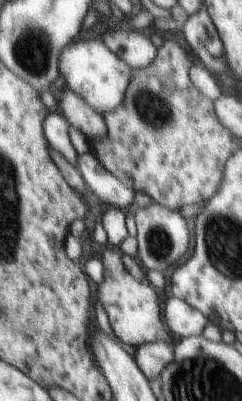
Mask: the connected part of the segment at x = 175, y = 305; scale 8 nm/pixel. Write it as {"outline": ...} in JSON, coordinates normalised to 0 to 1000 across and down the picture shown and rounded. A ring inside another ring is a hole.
{"outline":[[[702,743],[678,768],[698,828],[731,848],[826,838],[868,803],[822,773],[798,771],[740,743]]]}

